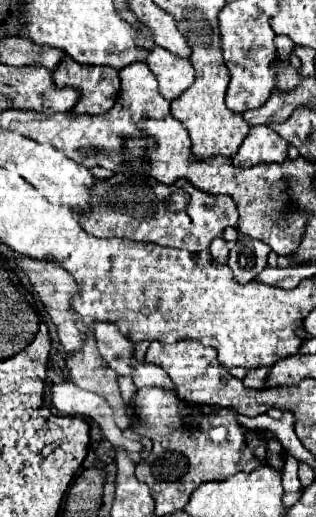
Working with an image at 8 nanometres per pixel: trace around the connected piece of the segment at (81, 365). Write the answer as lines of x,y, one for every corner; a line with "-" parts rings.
88,334
88,340
84,342
84,348
80,352
66,354
66,366
70,368
70,380
80,388
96,392
102,398
106,398
106,402
114,410
116,424
122,430
128,428
128,416
124,408
124,400
120,396
118,376
100,356
92,334

